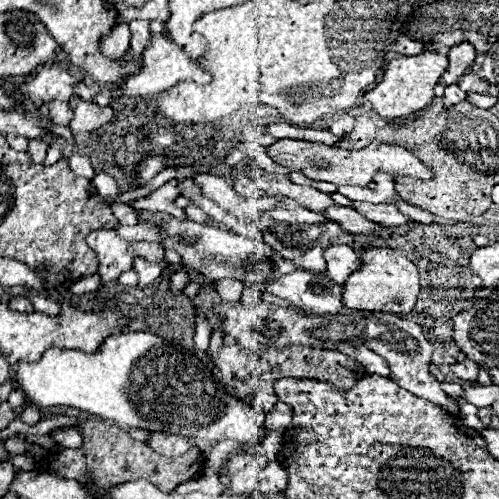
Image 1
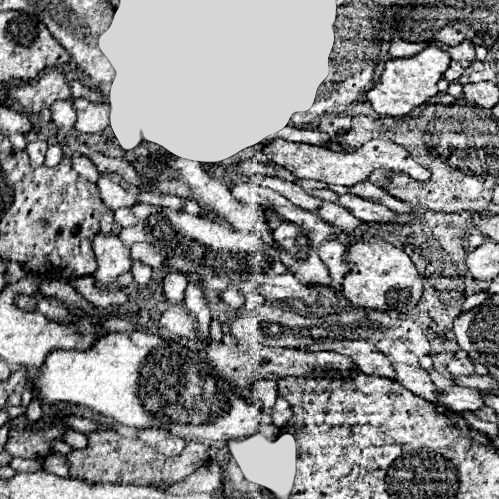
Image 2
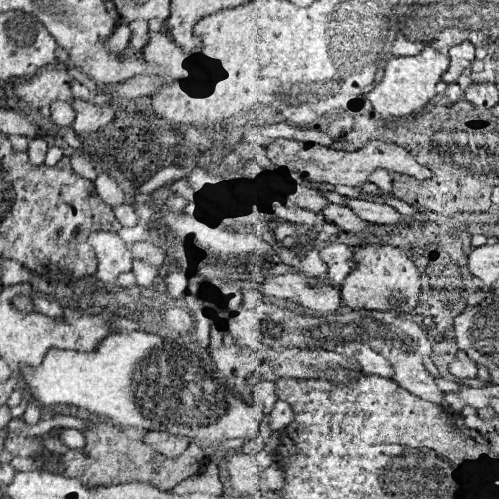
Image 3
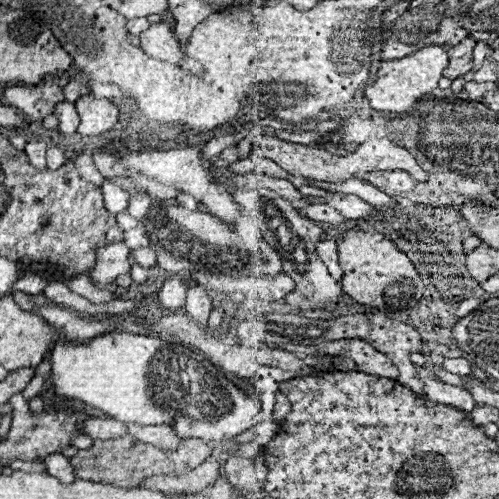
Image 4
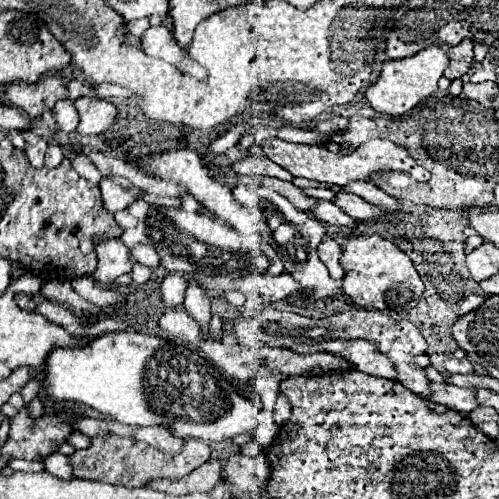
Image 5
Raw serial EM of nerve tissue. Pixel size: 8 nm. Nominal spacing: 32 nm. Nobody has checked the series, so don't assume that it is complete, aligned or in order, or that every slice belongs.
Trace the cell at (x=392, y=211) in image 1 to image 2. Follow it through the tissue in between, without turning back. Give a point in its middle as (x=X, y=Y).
(x=365, y=210)

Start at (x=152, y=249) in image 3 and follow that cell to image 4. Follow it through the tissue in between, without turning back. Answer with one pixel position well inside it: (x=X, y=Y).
(x=146, y=257)

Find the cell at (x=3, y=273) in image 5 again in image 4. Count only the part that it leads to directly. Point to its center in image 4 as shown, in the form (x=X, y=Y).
(x=1, y=275)

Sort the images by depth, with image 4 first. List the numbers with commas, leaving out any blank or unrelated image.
4, 5, 2, 3, 1

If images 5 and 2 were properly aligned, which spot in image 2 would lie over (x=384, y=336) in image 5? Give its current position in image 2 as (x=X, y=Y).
(x=384, y=336)

